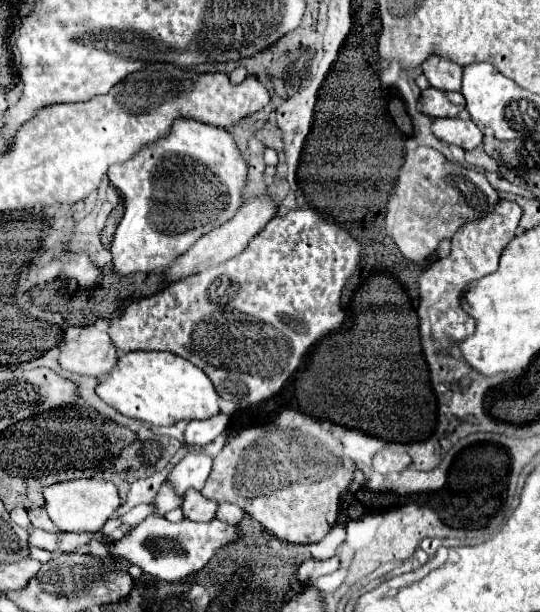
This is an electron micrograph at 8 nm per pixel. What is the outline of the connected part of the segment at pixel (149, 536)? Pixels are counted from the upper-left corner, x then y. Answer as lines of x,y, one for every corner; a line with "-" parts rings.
149,515
143,523
133,527
127,535
123,535
119,541
107,541
107,555
109,557
119,557
129,561
131,565
137,565
143,569
143,573
153,575
163,581
179,581
183,577
189,577
197,573
201,567
209,563
213,553
235,541
237,531
235,525
223,523
219,519
213,519
209,523
197,523
197,521
181,521
181,523
171,523
163,515

